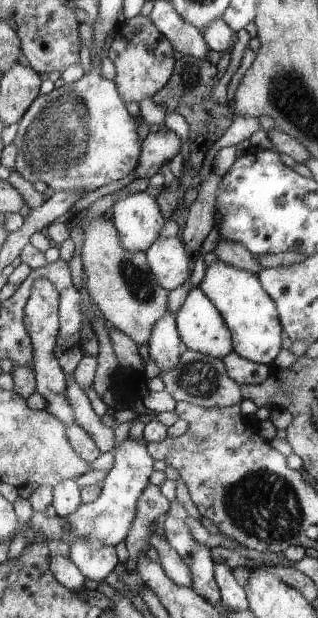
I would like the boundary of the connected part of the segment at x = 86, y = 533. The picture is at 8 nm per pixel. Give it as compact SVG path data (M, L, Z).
M132 436L116 446L115 463L110 472L106 473L104 486L95 501L82 503L72 514L65 517L47 516L46 513L35 514L35 521L27 524L28 542L46 543L48 540L67 542L70 546L77 538L89 539L96 549L103 546L114 547L120 544L130 532L136 518L137 502L142 491L149 485L153 473L153 459L147 451L147 443L132 439Z

